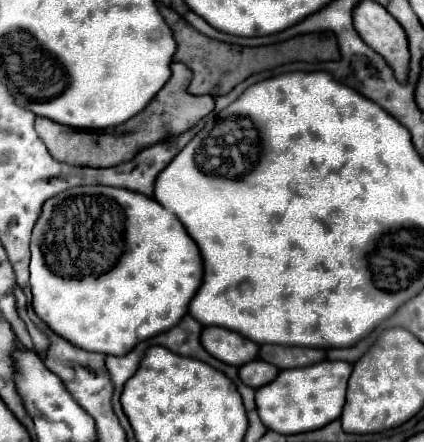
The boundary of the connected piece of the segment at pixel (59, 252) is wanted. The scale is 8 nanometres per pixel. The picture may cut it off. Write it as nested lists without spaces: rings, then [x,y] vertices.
[[[73,187],[43,205],[31,237],[31,293],[35,313],[85,351],[127,355],[137,343],[175,327],[201,285],[201,253],[181,221],[157,201],[117,187]]]

